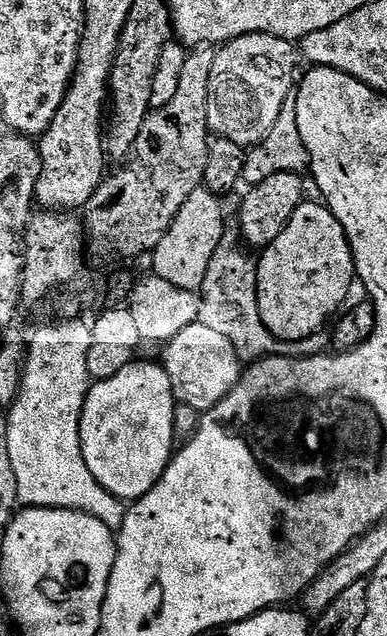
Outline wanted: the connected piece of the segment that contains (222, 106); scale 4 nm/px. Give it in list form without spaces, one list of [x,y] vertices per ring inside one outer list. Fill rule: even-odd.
[[[249,34],[248,36],[240,36],[236,40],[225,43],[214,55],[212,80],[210,81],[210,91],[208,92],[208,124],[210,125],[211,135],[232,140],[232,144],[243,148],[254,148],[257,147],[259,142],[263,142],[268,136],[268,132],[272,132],[272,124],[276,124],[282,109],[291,101],[292,91],[296,86],[296,74],[294,78],[294,54],[296,58],[295,43],[283,38],[277,38],[271,34]]]

